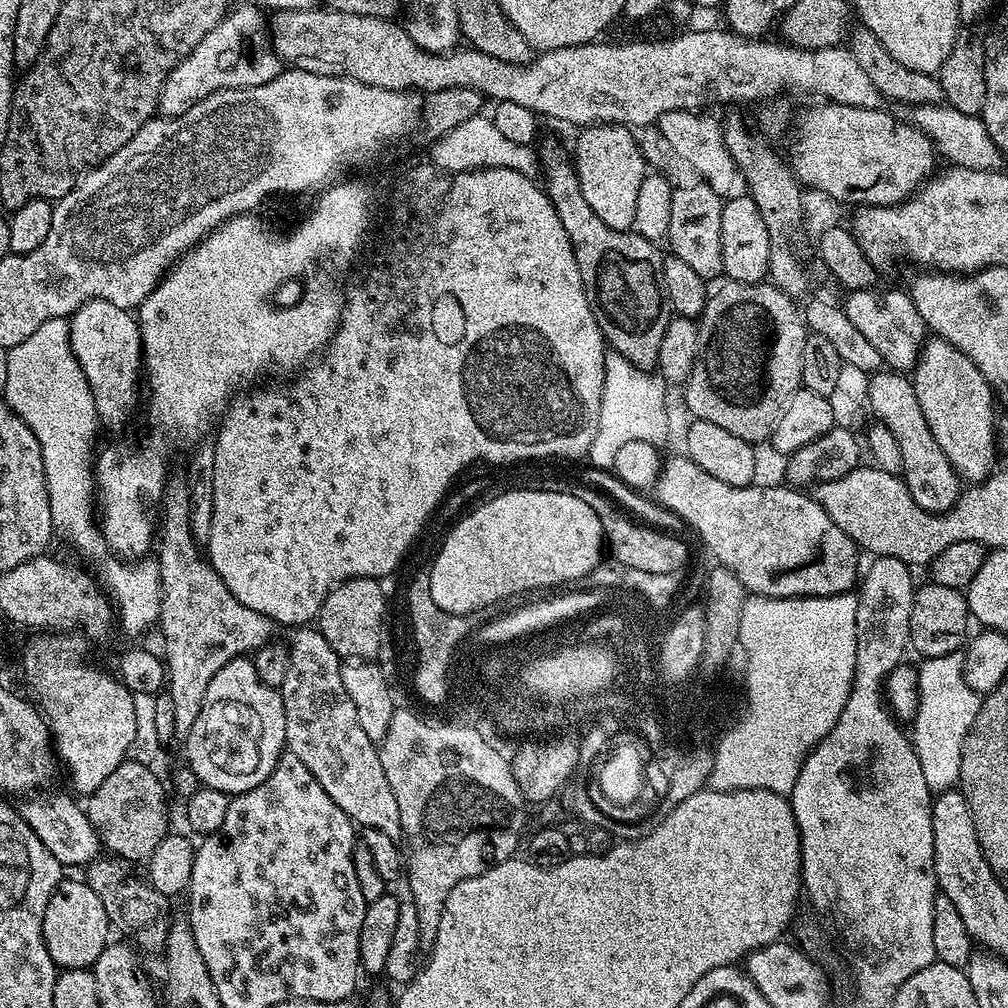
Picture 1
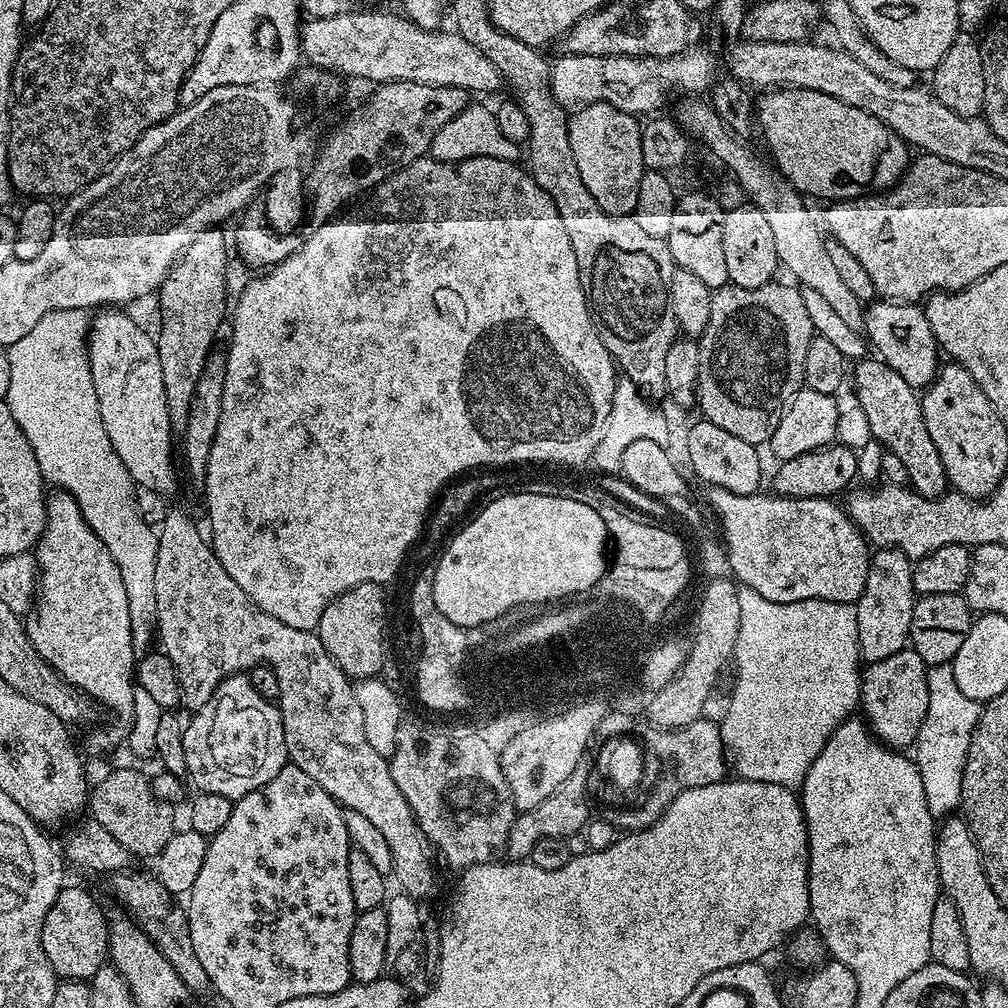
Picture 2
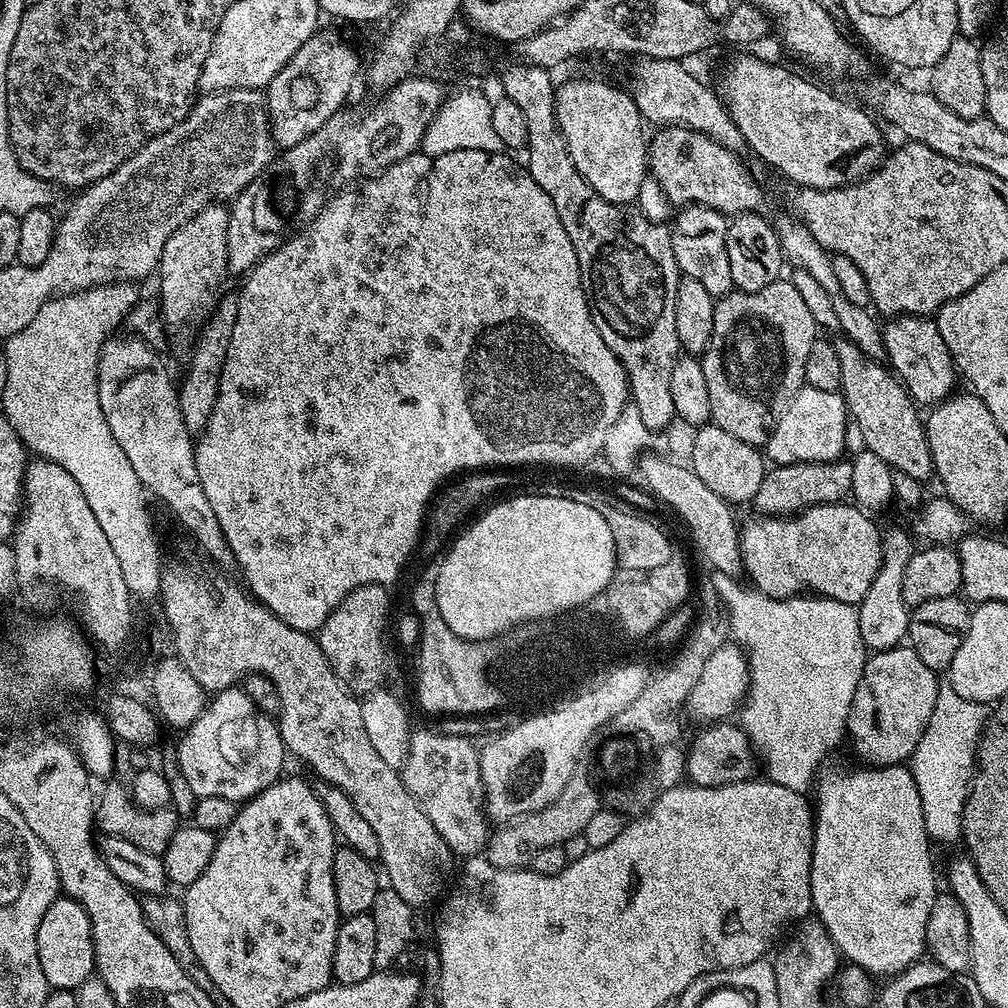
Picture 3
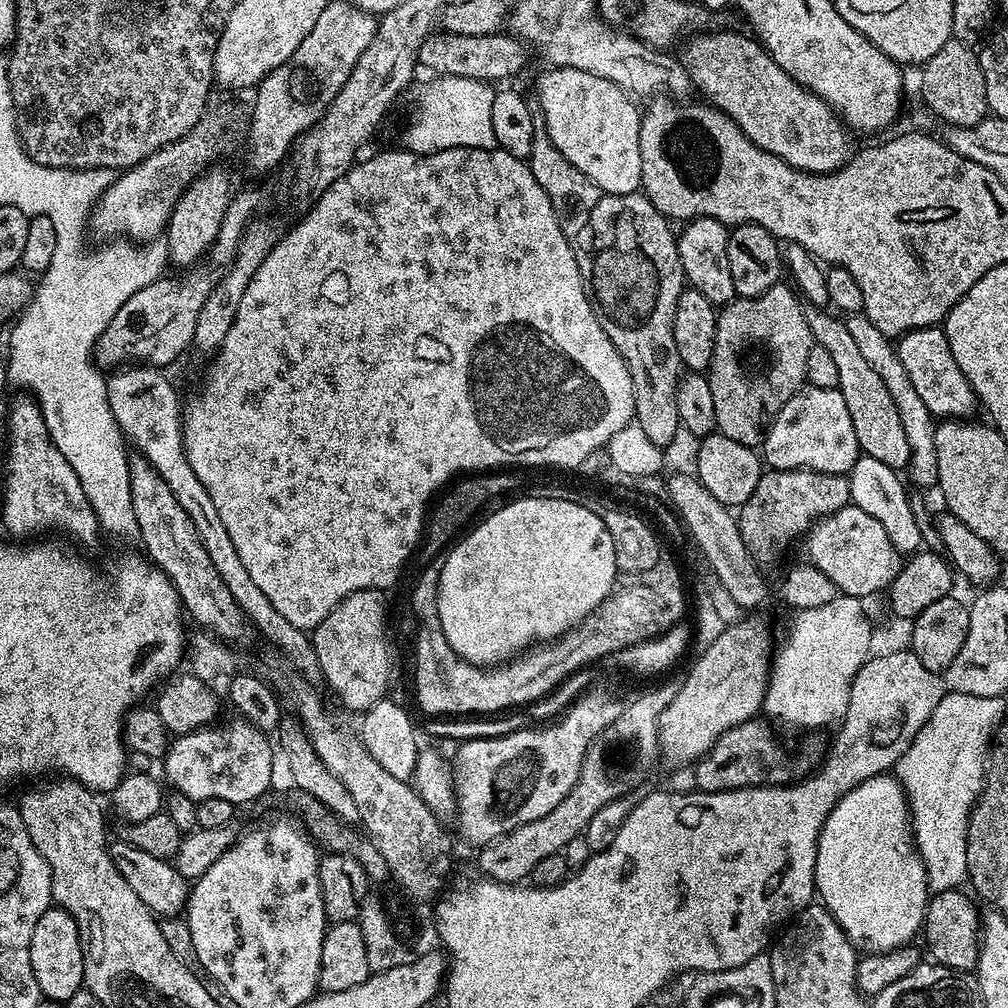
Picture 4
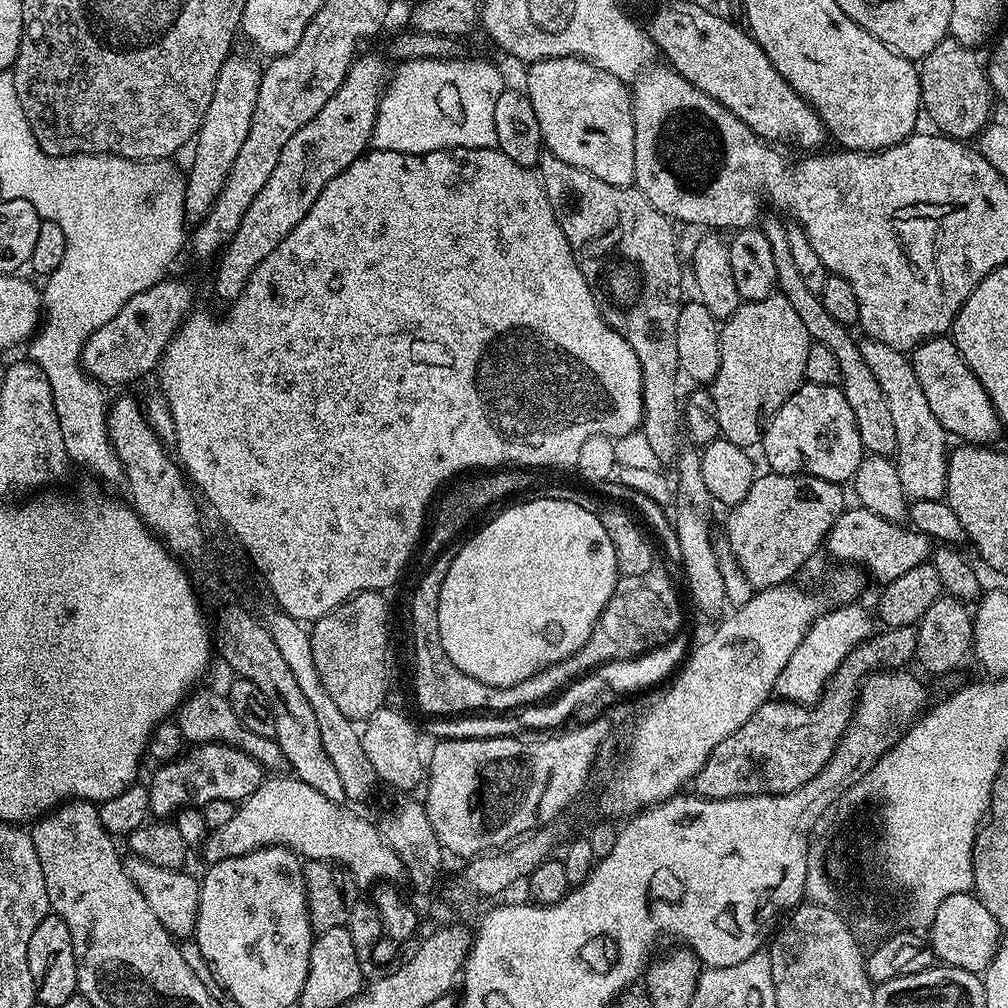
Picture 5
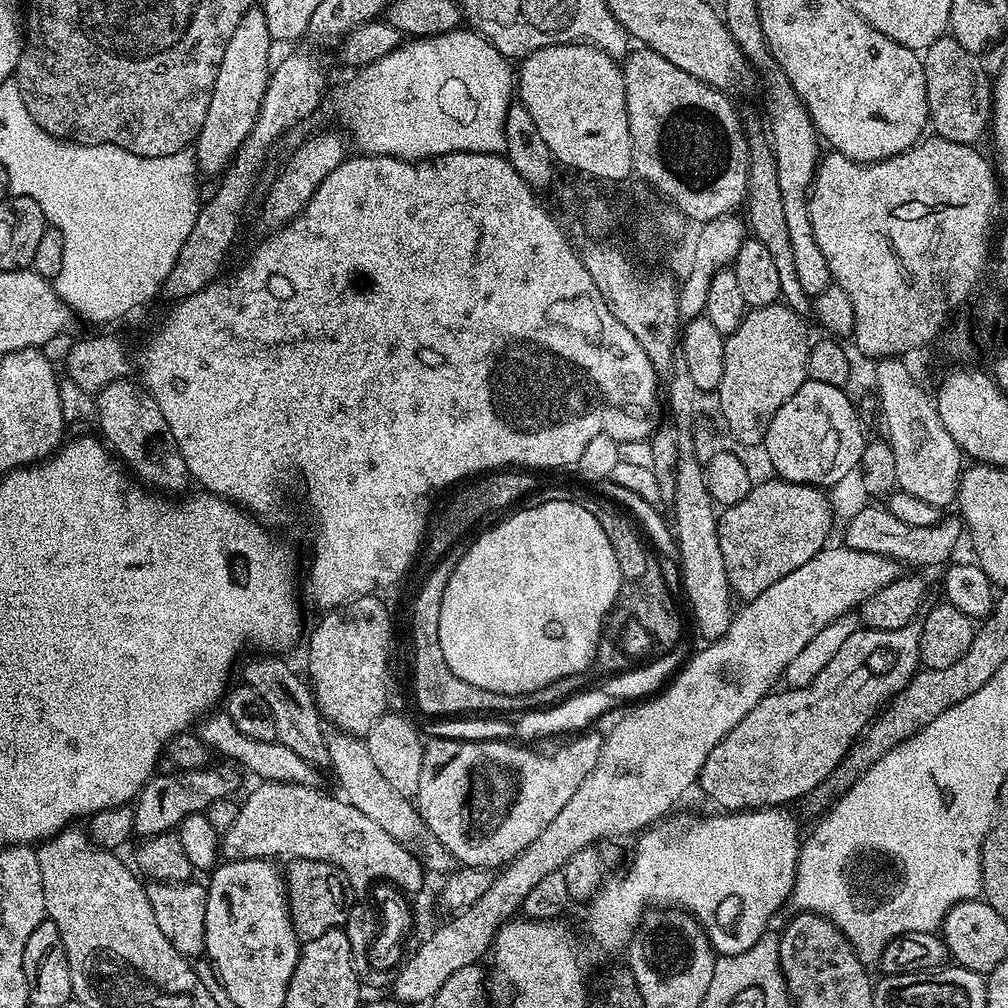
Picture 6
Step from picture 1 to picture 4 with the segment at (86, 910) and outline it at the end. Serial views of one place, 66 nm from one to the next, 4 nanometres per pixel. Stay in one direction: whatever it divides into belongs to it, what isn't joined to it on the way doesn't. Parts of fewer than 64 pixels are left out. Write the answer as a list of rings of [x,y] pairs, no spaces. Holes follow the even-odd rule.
[[[53,906],[45,910],[42,918],[38,918],[34,934],[30,937],[30,966],[34,970],[41,997],[45,1000],[66,1002],[75,992],[84,988],[84,944],[80,941],[78,922],[74,922],[74,918],[64,908]]]

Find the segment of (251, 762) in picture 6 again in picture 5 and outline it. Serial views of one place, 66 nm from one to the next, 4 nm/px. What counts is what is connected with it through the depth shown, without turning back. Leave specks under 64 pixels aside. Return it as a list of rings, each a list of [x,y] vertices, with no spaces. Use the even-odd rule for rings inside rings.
[[[200,686],[189,692],[184,703],[174,713],[174,722],[180,727],[185,741],[192,746],[229,744],[250,754],[250,758],[254,758],[254,762],[258,762],[260,767],[265,770],[283,769],[286,761],[282,754],[282,746],[278,746],[276,739],[246,730],[246,726],[242,726],[238,714],[234,714],[234,706],[230,706],[227,695],[223,691],[211,692],[210,689],[204,687]]]

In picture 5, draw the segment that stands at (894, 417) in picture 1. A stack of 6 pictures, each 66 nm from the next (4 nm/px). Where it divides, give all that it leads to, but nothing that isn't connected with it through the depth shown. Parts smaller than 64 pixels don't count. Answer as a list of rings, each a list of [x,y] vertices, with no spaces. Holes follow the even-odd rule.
[[[772,216],[762,224],[766,239],[770,241],[770,255],[774,258],[774,274],[779,295],[790,302],[790,306],[798,314],[802,326],[806,326],[806,334],[810,334],[813,342],[827,346],[838,358],[838,367],[842,370],[839,387],[842,389],[846,402],[850,402],[850,410],[854,410],[854,422],[858,422],[858,434],[862,438],[865,453],[874,456],[895,457],[898,434],[894,434],[894,418],[886,406],[886,398],[882,394],[882,386],[878,386],[878,378],[870,374],[870,366],[860,353],[857,337],[852,337],[849,329],[838,318],[833,318],[822,306],[818,293],[806,286],[798,265],[794,262],[794,254],[790,251],[787,223],[783,224],[778,217]]]

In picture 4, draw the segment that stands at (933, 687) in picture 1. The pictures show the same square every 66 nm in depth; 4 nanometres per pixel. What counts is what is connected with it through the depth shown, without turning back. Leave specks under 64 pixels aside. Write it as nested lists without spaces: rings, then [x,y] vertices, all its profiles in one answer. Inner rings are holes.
[[[945,691],[942,702],[934,706],[934,714],[930,714],[926,726],[918,730],[914,742],[910,742],[906,754],[902,754],[894,769],[896,779],[908,796],[912,813],[912,835],[928,871],[928,887],[933,893],[951,892],[959,889],[963,885],[960,883],[968,880],[966,866],[968,819],[972,813],[973,804],[984,788],[984,774],[990,745],[996,735],[996,729],[1006,716],[1004,702],[1006,702],[1004,696],[975,696]]]

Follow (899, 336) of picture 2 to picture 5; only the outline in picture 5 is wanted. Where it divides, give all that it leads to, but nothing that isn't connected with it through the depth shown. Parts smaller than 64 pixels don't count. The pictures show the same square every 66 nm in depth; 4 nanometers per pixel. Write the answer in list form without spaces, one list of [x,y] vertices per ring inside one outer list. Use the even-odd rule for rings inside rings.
[[[947,335],[932,336],[912,349],[910,359],[914,366],[914,374],[918,374],[918,382],[926,394],[930,410],[949,437],[956,439],[957,436],[957,441],[981,446],[996,442],[1002,431],[1000,418],[982,382],[978,382],[970,366],[966,366],[958,346],[952,339]]]

